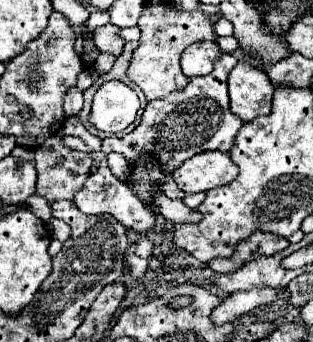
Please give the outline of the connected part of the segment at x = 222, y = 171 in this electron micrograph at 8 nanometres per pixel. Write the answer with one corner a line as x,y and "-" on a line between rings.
207,150
201,154
195,154
193,158
185,160
175,172
173,180
175,184
187,192
207,192
215,186
223,186
229,180
235,180
235,162
229,154

